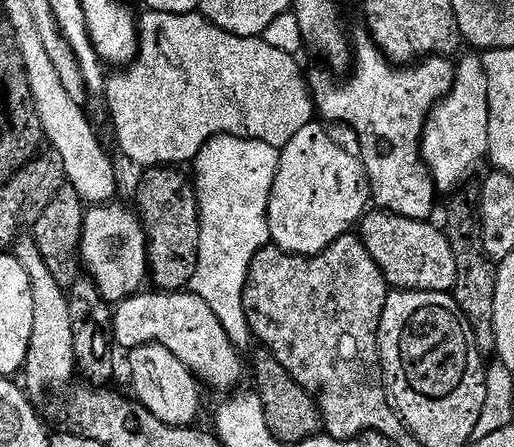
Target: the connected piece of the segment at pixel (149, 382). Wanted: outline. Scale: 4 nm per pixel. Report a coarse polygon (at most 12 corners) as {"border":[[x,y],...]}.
{"border":[[132,348],[137,402],[167,425],[198,422],[202,388],[171,349]]}

